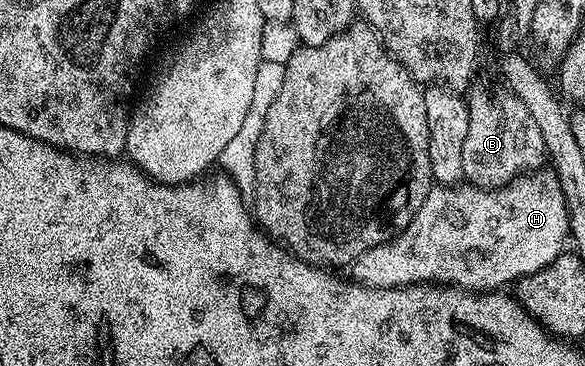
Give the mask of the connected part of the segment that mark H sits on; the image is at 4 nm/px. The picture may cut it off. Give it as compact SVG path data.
M525 171L501 189L477 189L468 183L434 187L405 229L387 243L363 251L353 261L351 277L372 289L436 283L475 293L497 291L547 267L563 252L569 240L569 212L556 173Z

